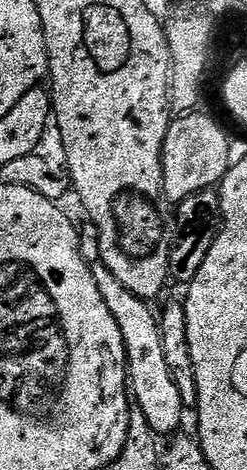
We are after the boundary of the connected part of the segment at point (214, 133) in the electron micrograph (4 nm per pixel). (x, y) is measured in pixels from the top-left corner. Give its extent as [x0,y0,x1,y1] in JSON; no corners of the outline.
[162,112,230,204]

